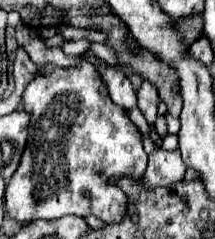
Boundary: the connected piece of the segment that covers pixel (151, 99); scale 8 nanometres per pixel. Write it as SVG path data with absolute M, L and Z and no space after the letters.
M148 80L142 82L142 86L138 88L136 92L138 96L138 108L142 110L146 122L148 122L148 128L150 128L150 136L154 134L154 122L156 122L156 110L158 110L158 90L154 88L154 84L150 84Z

